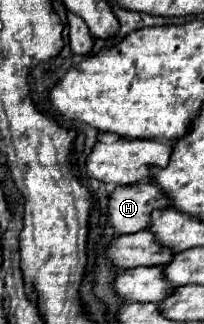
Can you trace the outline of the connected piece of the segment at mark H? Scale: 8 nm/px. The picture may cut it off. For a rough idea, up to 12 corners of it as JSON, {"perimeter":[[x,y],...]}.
{"perimeter":[[150,181],[116,185],[106,219],[116,233],[146,229],[168,199]]}

